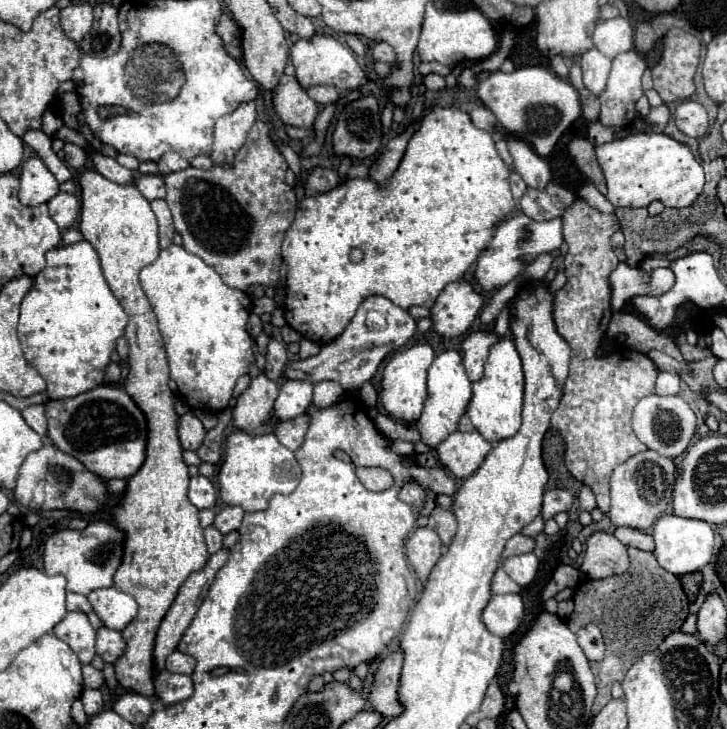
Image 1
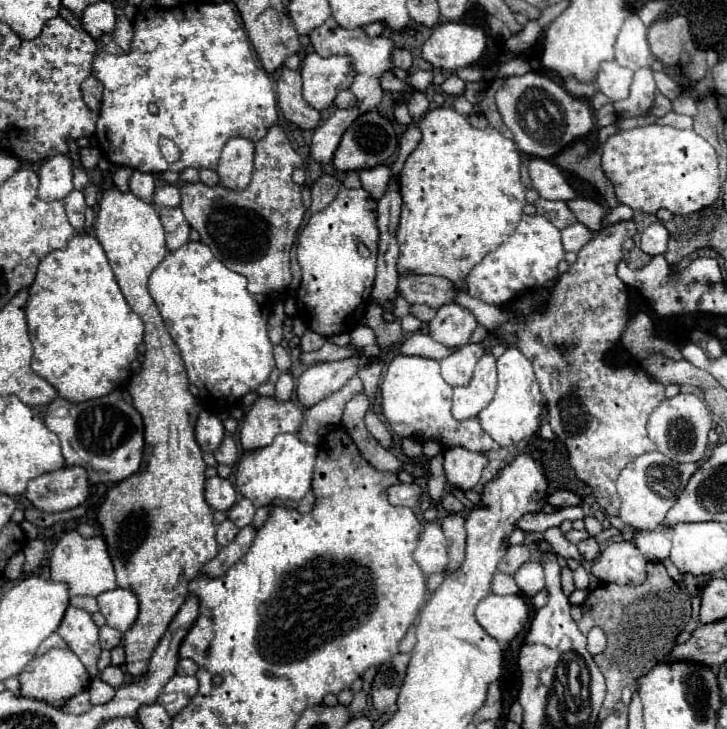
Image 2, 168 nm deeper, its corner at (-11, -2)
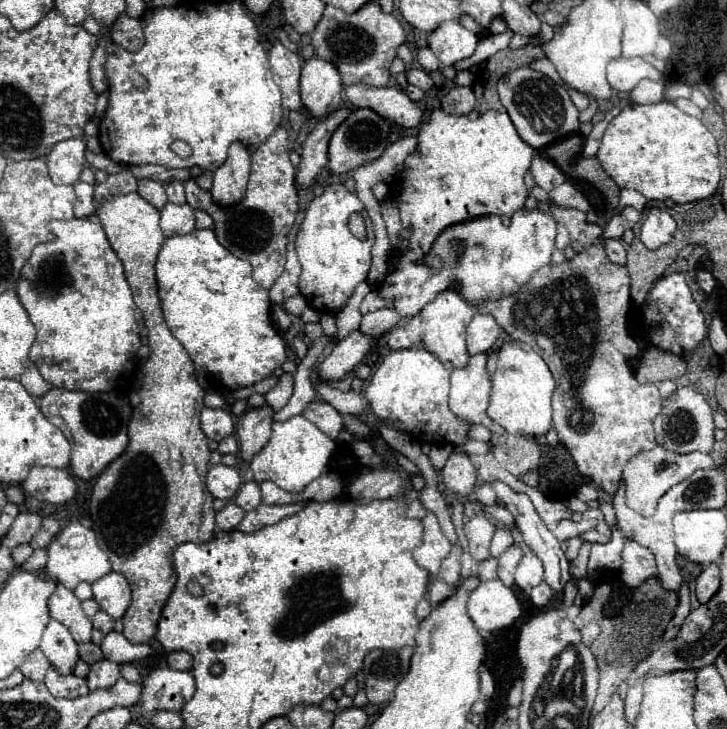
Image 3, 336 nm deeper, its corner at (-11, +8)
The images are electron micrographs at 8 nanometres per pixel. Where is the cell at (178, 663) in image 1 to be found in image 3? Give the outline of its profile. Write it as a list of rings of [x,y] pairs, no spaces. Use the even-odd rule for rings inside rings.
[[[175,650],[167,654],[167,666],[177,668],[177,670],[191,670],[193,666],[193,656],[185,650]]]

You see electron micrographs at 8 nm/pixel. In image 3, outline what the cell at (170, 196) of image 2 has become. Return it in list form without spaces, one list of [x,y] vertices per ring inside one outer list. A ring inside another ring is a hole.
[[[171,180],[165,184],[165,194],[167,194],[167,200],[169,202],[185,202],[185,192],[183,192],[183,184],[179,180]]]

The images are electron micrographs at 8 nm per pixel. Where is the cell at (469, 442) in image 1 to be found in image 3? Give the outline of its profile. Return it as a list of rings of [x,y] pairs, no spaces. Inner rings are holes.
[[[455,450],[449,456],[445,468],[441,470],[441,476],[443,476],[443,484],[459,494],[469,494],[477,484],[477,468],[471,456],[463,450]]]

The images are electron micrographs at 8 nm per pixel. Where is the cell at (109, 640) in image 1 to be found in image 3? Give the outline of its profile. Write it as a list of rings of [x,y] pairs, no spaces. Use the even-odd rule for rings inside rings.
[[[97,612],[97,614],[93,616],[93,626],[95,626],[97,630],[101,630],[103,634],[109,634],[109,632],[113,630],[113,624],[115,624],[115,618],[107,616],[107,612]]]

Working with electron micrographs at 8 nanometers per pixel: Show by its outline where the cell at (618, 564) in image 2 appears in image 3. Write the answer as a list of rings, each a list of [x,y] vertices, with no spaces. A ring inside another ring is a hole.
[[[625,540],[619,574],[627,586],[631,586],[631,588],[639,586],[643,580],[647,580],[651,574],[655,574],[655,560],[653,560],[651,552],[633,540]]]

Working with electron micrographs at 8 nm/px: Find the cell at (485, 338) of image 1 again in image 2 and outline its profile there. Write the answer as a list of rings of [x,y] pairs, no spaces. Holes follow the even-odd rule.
[[[487,352],[475,366],[473,378],[467,386],[453,388],[453,418],[469,420],[475,418],[491,400],[497,386],[495,358]]]

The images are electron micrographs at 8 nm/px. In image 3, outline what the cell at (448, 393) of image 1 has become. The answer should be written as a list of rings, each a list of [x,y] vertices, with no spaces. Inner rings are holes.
[[[477,314],[473,318],[473,322],[467,326],[467,354],[479,354],[479,352],[487,352],[493,342],[499,336],[499,326],[495,324],[495,320],[491,316],[481,316]]]

